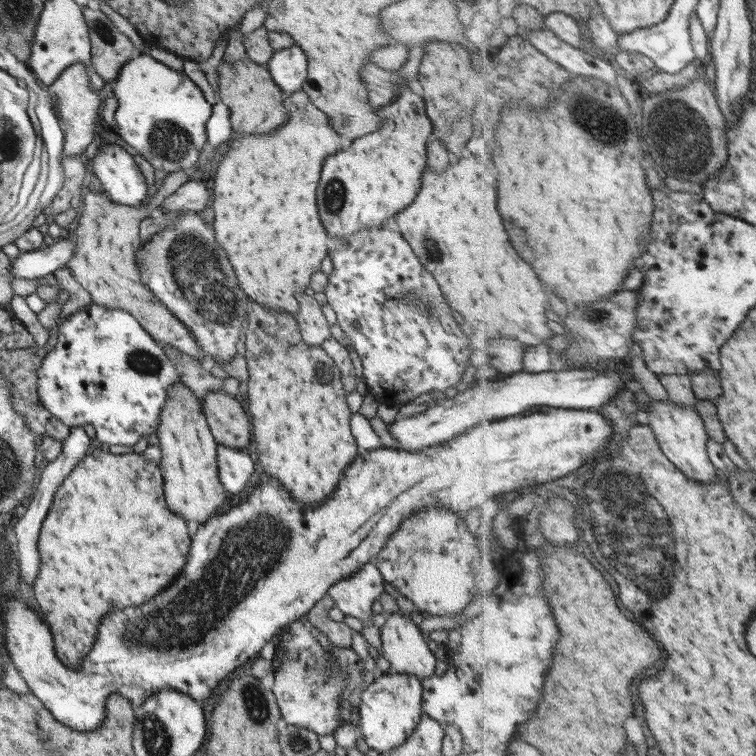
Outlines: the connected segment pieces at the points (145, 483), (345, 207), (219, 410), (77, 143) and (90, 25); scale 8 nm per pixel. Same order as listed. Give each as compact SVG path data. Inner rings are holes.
M100 448L83 456L57 486L37 538L39 572L33 592L50 630L53 651L63 666L75 670L81 664L91 650L99 620L107 612L143 604L181 574L190 538L183 518L167 508L162 488L160 468L143 460L142 453L112 454Z
M399 86L395 100L387 106L373 110L381 117L381 128L359 138L353 138L345 150L337 150L321 166L321 180L317 186L317 212L325 232L331 238L349 238L355 230L381 228L389 218L401 212L419 190L421 172L426 168L425 142L429 139L432 126L427 118L423 99L411 92L407 86Z
M212 391L203 398L200 406L216 444L247 449L251 442L251 424L237 397Z
M77 62L63 70L61 74L48 86L50 94L55 96L55 110L59 114L59 128L64 134L62 146L63 156L73 156L84 152L93 140L93 124L95 116L101 110L103 101L99 98L98 92L89 83L89 75L85 65Z
M81 6L90 44L90 66L104 82L113 83L119 68L132 59L133 43L99 9Z

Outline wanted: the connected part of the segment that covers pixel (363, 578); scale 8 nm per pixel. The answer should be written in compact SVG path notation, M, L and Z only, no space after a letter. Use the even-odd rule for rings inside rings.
M373 561L363 564L359 570L331 585L326 592L333 605L344 616L353 616L362 626L371 625L371 603L383 592L384 580Z

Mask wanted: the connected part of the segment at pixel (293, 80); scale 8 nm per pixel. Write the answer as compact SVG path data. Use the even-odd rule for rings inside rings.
M293 44L275 51L265 67L285 96L301 89L301 85L305 83L307 58L299 45Z

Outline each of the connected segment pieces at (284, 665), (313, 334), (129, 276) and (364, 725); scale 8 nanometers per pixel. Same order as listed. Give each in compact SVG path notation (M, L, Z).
M303 615L295 622L287 626L287 630L276 636L281 653L277 657L277 667L273 668L273 679L270 691L274 694L278 711L280 712L281 724L295 725L315 732L318 736L333 735L341 726L339 717L339 694L347 684L347 673L333 671L331 668L331 642L323 636L317 628L309 623L309 619Z
M297 294L297 314L294 318L299 326L301 338L309 346L320 346L330 338L330 326L321 313L321 305L305 294Z
M182 169L170 172L164 176L162 184L156 189L149 202L139 207L119 205L104 200L98 192L87 189L82 195L77 216L68 234L75 241L74 256L67 260L64 267L72 272L74 280L90 295L93 304L127 311L156 343L167 344L201 361L207 359L207 355L199 349L188 327L184 326L141 283L136 259L137 248L140 244L137 235L139 222L145 217L159 218L161 216L161 213L157 212L159 204L175 192L181 184L189 180L191 180L191 174Z
M397 672L377 673L360 694L358 736L377 755L385 755L389 750L403 745L413 733L413 728L421 718L421 707L421 685L418 678Z

